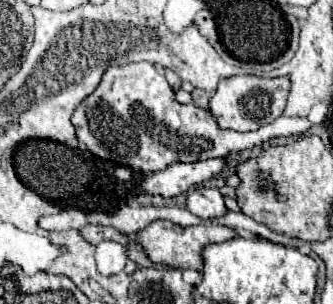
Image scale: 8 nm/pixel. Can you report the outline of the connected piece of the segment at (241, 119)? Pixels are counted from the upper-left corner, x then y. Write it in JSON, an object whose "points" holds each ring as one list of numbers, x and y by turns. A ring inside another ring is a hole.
{"points":[[231,76,223,78,209,98,209,112,219,122,223,130,237,130,237,132,253,132,265,124,277,120,287,102,289,94,289,78,259,78,259,76]]}

